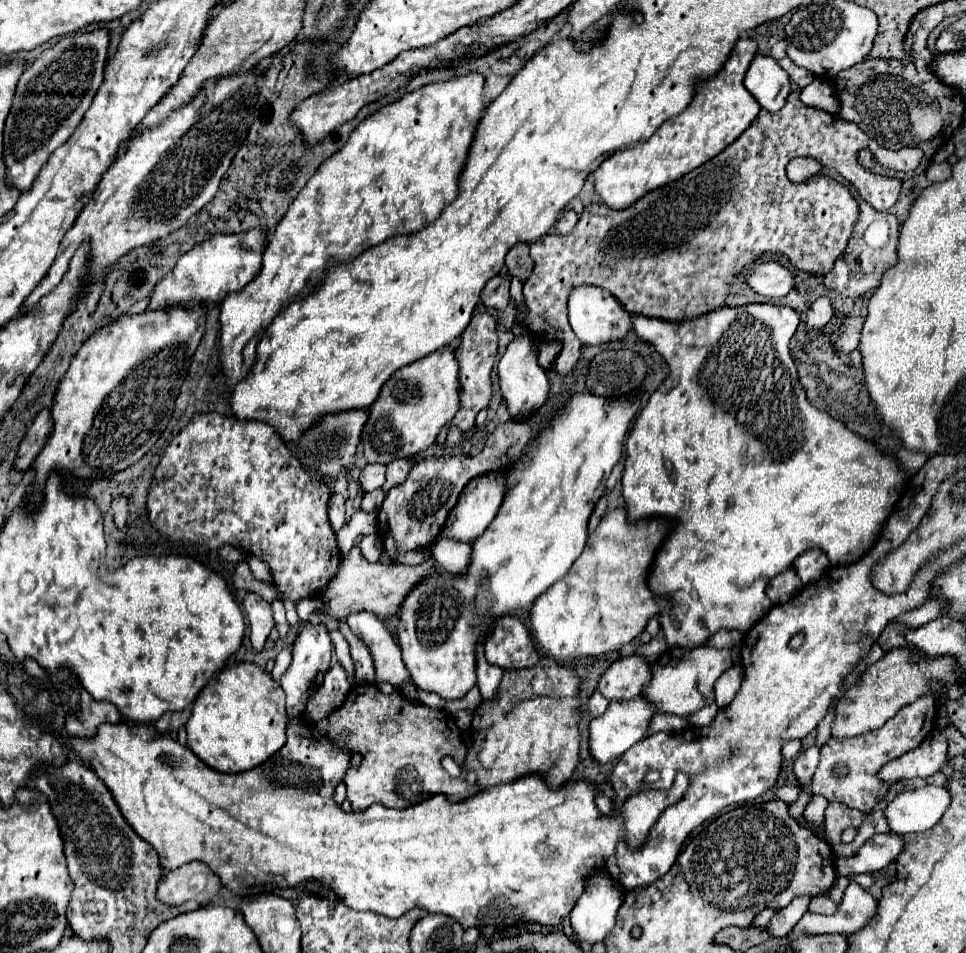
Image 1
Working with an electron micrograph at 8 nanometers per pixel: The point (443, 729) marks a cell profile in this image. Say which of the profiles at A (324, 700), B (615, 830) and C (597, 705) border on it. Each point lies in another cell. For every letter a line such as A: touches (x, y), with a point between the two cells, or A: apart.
A: touches (339, 706)
B: touches (414, 805)
C: apart

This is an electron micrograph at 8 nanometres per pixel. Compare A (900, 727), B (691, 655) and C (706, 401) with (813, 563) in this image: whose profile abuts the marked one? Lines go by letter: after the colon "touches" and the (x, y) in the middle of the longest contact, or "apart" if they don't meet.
A: apart
B: apart
C: touches (811, 549)

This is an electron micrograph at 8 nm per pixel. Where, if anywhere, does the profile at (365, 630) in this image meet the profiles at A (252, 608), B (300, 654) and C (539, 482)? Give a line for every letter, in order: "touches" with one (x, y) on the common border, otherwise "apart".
A: apart
B: apart
C: touches (403, 659)

